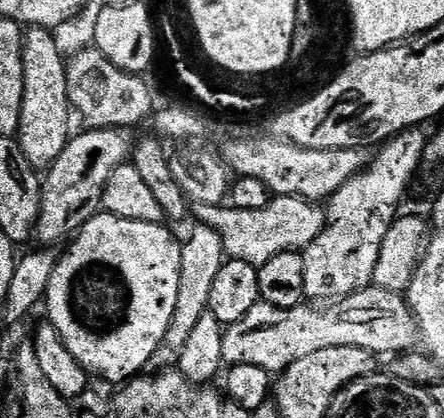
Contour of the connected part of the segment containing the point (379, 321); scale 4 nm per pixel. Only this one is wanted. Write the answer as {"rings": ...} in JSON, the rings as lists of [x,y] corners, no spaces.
{"rings":[[[373,284],[324,308],[318,308],[313,304],[302,304],[290,310],[284,310],[266,302],[257,302],[255,308],[251,308],[251,312],[243,316],[243,320],[224,327],[223,363],[226,367],[255,364],[255,368],[283,372],[288,366],[295,364],[295,360],[303,360],[303,356],[323,352],[323,348],[363,348],[378,356],[384,356],[384,354],[396,356],[412,351],[418,342],[417,318],[411,312],[408,301],[400,293],[382,290]]]}

